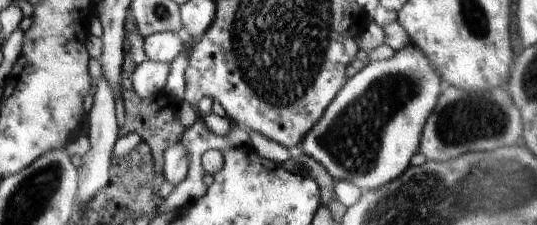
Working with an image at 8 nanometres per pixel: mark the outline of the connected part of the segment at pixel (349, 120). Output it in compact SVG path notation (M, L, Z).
M409 41L389 59L371 59L343 84L322 118L304 135L302 149L305 155L318 161L333 179L350 181L361 191L385 187L397 179L410 166L411 157L419 153L423 126L445 87L447 83L442 81L439 70L419 46Z

